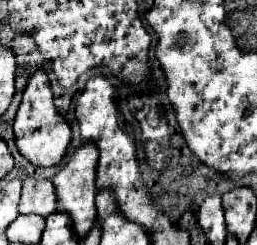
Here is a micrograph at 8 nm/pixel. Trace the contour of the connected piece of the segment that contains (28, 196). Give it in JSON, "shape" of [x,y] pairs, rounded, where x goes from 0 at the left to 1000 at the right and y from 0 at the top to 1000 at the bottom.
{"shape":[[[101,722],[86,755],[86,812],[78,812],[78,869],[140,869],[140,878],[195,878],[218,861],[218,780],[202,739],[163,739],[140,722]]]}

